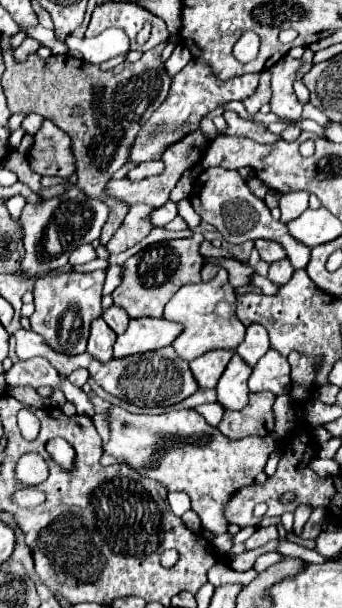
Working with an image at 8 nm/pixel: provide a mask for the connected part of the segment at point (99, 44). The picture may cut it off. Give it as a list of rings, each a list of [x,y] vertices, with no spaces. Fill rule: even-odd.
[[[107,28],[91,38],[69,35],[65,39],[65,44],[69,50],[79,50],[83,54],[83,60],[93,64],[101,64],[109,58],[129,52],[129,38],[119,28]]]

